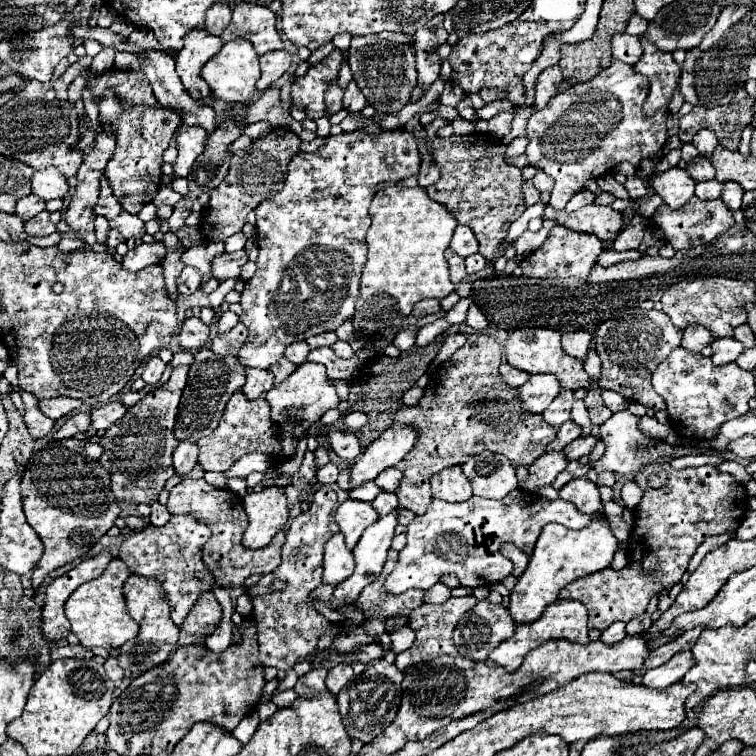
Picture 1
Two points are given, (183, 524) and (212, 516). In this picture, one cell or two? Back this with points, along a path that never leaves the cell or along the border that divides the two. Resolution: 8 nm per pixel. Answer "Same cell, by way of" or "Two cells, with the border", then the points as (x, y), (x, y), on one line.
Two cells, with the border (172, 515), (190, 514), (211, 527), (212, 536), (203, 548), (203, 560), (209, 567), (211, 574), (215, 577), (216, 582)

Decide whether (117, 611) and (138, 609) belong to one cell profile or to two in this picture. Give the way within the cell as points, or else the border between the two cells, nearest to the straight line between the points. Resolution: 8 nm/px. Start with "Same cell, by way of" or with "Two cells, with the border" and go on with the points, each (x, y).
Two cells, with the border (117, 649), (125, 644), (125, 642), (135, 639), (139, 631), (139, 624), (128, 613), (122, 591), (123, 584), (132, 573)

